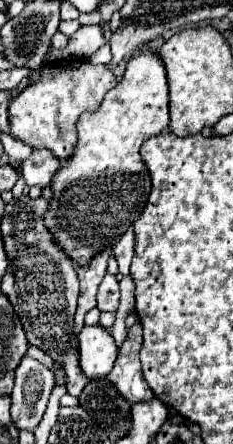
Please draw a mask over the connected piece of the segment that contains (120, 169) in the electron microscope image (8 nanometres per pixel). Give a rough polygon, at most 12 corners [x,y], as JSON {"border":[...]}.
{"border":[[151,50],[77,122],[45,212],[77,264],[113,248],[151,192],[139,148],[169,126]]}

